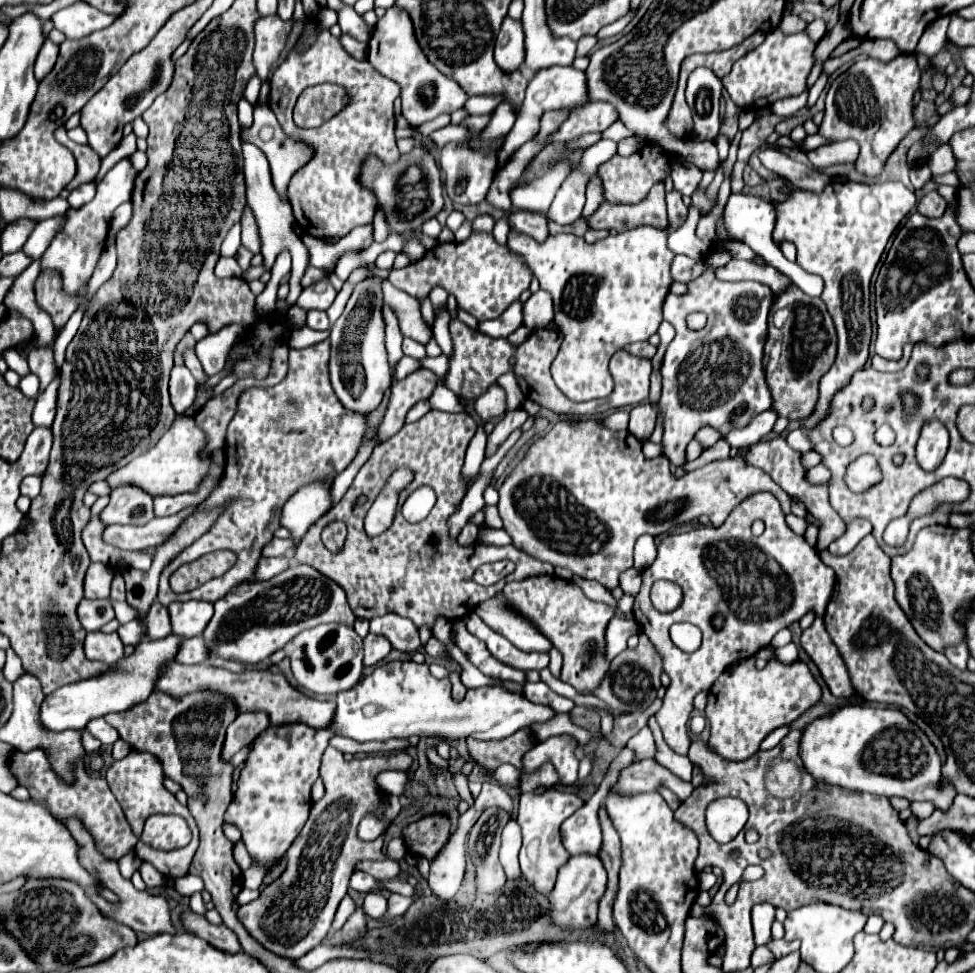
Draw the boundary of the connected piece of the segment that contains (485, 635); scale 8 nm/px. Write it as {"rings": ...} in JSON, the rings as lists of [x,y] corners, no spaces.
{"rings":[[[469,612],[465,616],[465,622],[467,622],[467,630],[473,636],[477,636],[479,640],[483,640],[487,644],[487,650],[499,662],[509,664],[511,668],[517,668],[517,670],[541,670],[541,668],[547,668],[549,654],[523,652],[523,650],[515,648],[505,636],[499,636],[495,630],[487,628],[487,624],[483,624],[483,620],[475,612]]]}

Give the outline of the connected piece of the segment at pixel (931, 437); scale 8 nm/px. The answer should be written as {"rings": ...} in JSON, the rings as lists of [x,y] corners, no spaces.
{"rings":[[[928,420],[917,442],[917,462],[923,470],[935,470],[949,447],[949,433],[939,420]]]}

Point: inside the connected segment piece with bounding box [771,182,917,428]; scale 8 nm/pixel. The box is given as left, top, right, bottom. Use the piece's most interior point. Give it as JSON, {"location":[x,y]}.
{"location":[840,234]}

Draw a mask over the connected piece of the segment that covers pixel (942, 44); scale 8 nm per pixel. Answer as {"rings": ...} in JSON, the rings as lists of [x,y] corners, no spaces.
{"rings":[[[943,16],[943,18],[935,20],[935,22],[925,30],[925,34],[921,36],[919,46],[917,46],[917,52],[921,52],[921,54],[933,58],[933,56],[937,56],[937,52],[945,50],[947,44],[949,44],[949,40],[947,40],[947,36],[945,36],[949,23],[949,16]]]}

